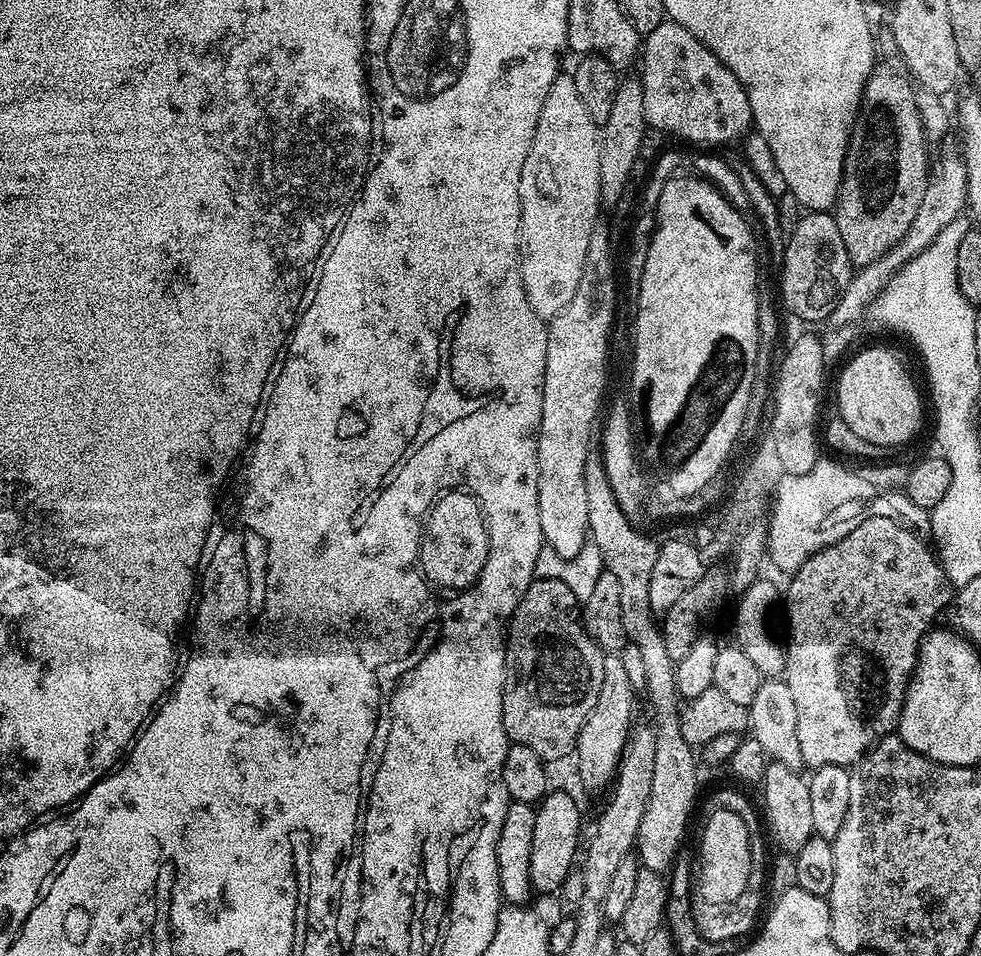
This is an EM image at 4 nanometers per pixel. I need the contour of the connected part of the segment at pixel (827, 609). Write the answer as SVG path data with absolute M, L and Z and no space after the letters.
M869 518L862 526L855 527L841 541L818 549L788 580L788 589L782 592L782 612L788 615L788 640L786 636L786 666L782 679L790 686L790 695L794 698L794 707L798 713L798 746L802 749L802 758L809 769L822 766L842 766L848 768L856 763L876 741L889 735L900 723L900 711L904 705L904 692L916 670L920 655L920 644L930 629L937 623L936 615L947 609L952 603L954 586L942 570L939 559L933 549L920 536L909 529L890 522L889 518Z

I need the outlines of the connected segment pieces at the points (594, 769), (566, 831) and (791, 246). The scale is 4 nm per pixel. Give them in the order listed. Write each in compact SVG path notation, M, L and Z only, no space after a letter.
M608 654L602 666L602 687L598 689L598 702L594 702L594 710L586 718L582 730L578 734L574 761L580 771L580 780L588 788L604 788L615 781L620 759L628 746L630 733L633 731L632 711L636 708L637 689L630 686L630 678L622 667L619 654Z
M556 790L549 791L548 795L540 801L538 807L536 808L536 817L534 818L534 846L530 846L530 882L532 883L533 893L540 894L540 892L552 892L552 894L559 893L562 882L566 882L569 872L573 871L575 862L578 860L578 849L582 844L582 836L580 840L580 808L576 805L576 800L568 792L556 792Z
M805 211L796 229L787 233L786 240L788 245L784 248L784 269L780 272L780 294L778 293L783 307L785 304L800 320L827 321L854 275L854 265L850 254L846 254L846 246L842 242L835 215L831 211Z

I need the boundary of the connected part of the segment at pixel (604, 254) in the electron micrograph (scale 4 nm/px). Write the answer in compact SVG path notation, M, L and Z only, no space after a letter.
M604 222L593 226L586 262L582 266L582 279L578 291L570 298L558 315L547 321L546 374L542 394L540 433L536 435L538 450L538 518L542 518L542 534L547 547L569 560L578 555L589 543L588 515L586 514L586 462L592 448L592 427L604 400L604 387L608 384L608 335L616 320L616 264L612 261L612 240Z

